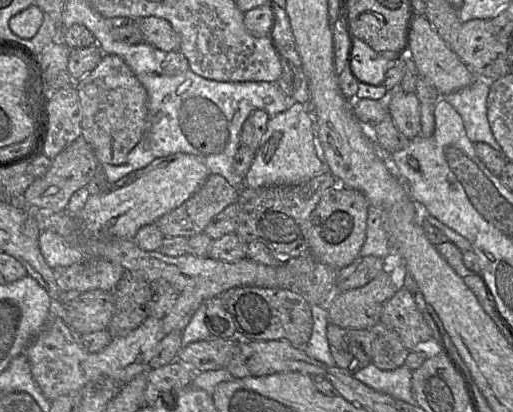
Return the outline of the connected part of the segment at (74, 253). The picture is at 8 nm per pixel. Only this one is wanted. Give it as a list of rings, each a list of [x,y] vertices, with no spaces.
[[[44,230],[39,236],[41,254],[50,268],[68,267],[83,262],[89,257],[83,242],[68,242],[55,231]]]

